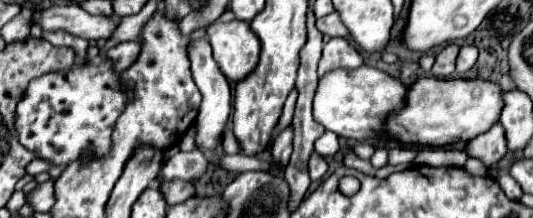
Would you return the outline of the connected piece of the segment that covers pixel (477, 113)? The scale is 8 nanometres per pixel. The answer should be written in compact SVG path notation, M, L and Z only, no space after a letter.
M418 79L408 89L406 107L398 113L398 117L388 121L390 133L406 145L420 143L430 147L446 147L462 141L466 143L498 123L502 113L502 97L502 87L486 79Z

